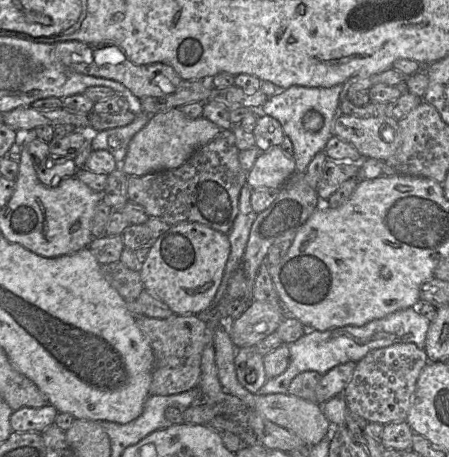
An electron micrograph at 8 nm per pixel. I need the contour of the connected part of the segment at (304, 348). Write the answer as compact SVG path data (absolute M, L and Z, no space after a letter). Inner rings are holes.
M410 307L395 311L387 316L375 319L363 326L343 326L326 331L309 329L298 340L289 346L290 362L287 369L274 378L268 378L257 394L284 394L288 393L291 381L304 371L316 371L321 375L326 374L335 366L347 363L358 363L369 352L397 343L414 343L419 349L424 350L426 335L430 321L425 319L417 307Z

